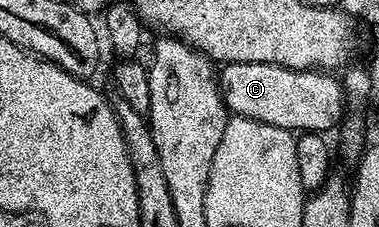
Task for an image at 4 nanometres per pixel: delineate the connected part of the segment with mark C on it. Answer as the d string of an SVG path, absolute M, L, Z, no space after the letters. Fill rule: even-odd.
M236 62L235 64L223 64L220 71L217 73L216 79L218 81L218 88L222 92L222 101L226 103L227 113L243 116L249 120L256 122L264 122L268 126L280 126L281 128L288 128L291 130L301 130L302 132L321 132L323 134L329 133L329 128L337 129L341 125L343 118L343 89L337 75L320 72L317 70L292 70L284 66L276 66L275 64L265 64L264 62Z

